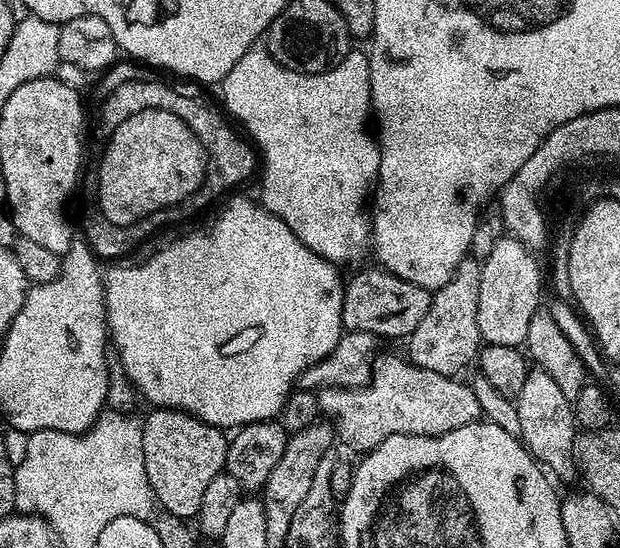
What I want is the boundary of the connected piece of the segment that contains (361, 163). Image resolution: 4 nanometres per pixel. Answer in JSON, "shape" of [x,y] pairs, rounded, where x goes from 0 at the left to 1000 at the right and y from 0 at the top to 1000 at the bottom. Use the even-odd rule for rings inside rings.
{"shape":[[[410,82],[392,97],[392,104],[385,104],[385,111],[379,111],[379,126],[373,126],[373,133],[356,146],[353,164],[363,186],[361,201],[390,234],[395,230],[402,237],[400,252],[411,263],[424,305],[427,297],[418,354],[421,376],[450,396],[450,403],[456,403],[456,411],[463,411],[463,418],[469,418],[469,425],[476,425],[495,454],[531,480],[581,482],[589,458],[592,465],[598,451],[598,400],[592,391],[592,372],[615,299],[610,255],[595,248],[602,179],[594,99],[587,91],[565,91],[547,119],[503,137],[476,133],[450,119],[450,111],[444,111],[426,84]]]}

